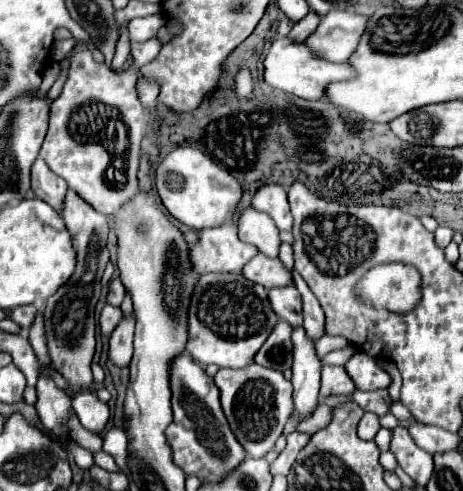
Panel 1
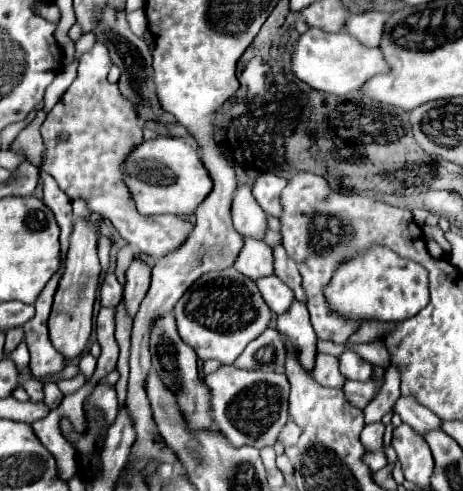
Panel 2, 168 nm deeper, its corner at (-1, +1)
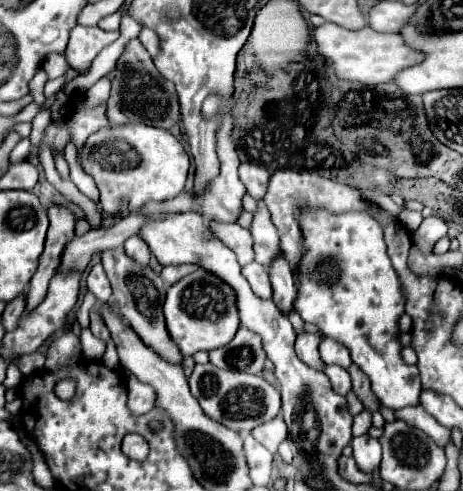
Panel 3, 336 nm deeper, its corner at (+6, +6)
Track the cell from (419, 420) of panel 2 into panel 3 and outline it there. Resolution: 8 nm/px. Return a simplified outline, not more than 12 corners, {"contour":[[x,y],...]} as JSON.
{"contour":[[307,209],[295,311],[417,407],[405,293],[367,213]]}

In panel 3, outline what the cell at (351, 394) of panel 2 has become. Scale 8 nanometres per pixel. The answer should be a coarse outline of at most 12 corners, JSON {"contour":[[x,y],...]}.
{"contour":[[327,365],[335,393],[347,397],[351,393],[351,377],[347,369]]}

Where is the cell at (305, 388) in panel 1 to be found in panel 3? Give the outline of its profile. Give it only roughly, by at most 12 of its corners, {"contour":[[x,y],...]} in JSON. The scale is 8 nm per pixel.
{"contour":[[283,255],[269,267],[273,303],[281,313],[293,311],[297,287]]}

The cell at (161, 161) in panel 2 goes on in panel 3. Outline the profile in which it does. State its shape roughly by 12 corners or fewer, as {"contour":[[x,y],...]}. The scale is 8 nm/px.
{"contour":[[169,131],[93,133],[79,161],[107,213],[183,191],[189,155]]}

